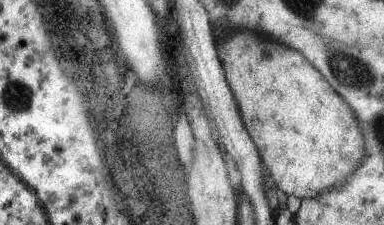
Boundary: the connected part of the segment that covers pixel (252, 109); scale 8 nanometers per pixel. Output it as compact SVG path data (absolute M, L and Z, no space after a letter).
M235 33L219 45L227 83L235 91L235 99L243 117L243 125L257 146L259 159L276 187L286 196L315 199L323 191L345 185L365 157L365 139L353 109L333 91L325 77L301 53L263 39L259 33Z

